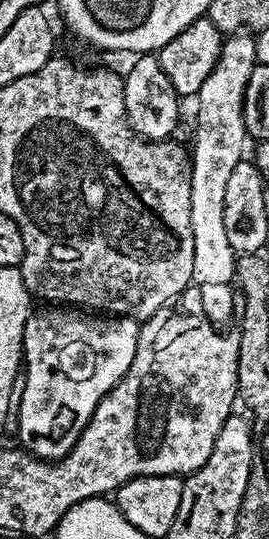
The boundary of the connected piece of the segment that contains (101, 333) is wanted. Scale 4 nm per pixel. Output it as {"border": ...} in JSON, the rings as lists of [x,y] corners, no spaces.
{"border":[[[40,307],[29,316],[24,328],[22,378],[25,389],[16,413],[19,444],[34,457],[49,463],[61,461],[78,443],[80,433],[90,423],[98,403],[126,375],[136,354],[141,322],[135,317],[93,315],[72,307]]]}

